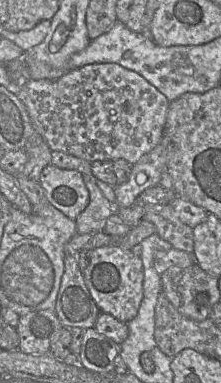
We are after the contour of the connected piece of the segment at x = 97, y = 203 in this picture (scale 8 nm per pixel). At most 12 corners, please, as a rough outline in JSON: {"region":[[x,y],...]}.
{"region":[[83,175],[88,206],[75,219],[77,234],[101,232],[116,208],[93,175]]}

